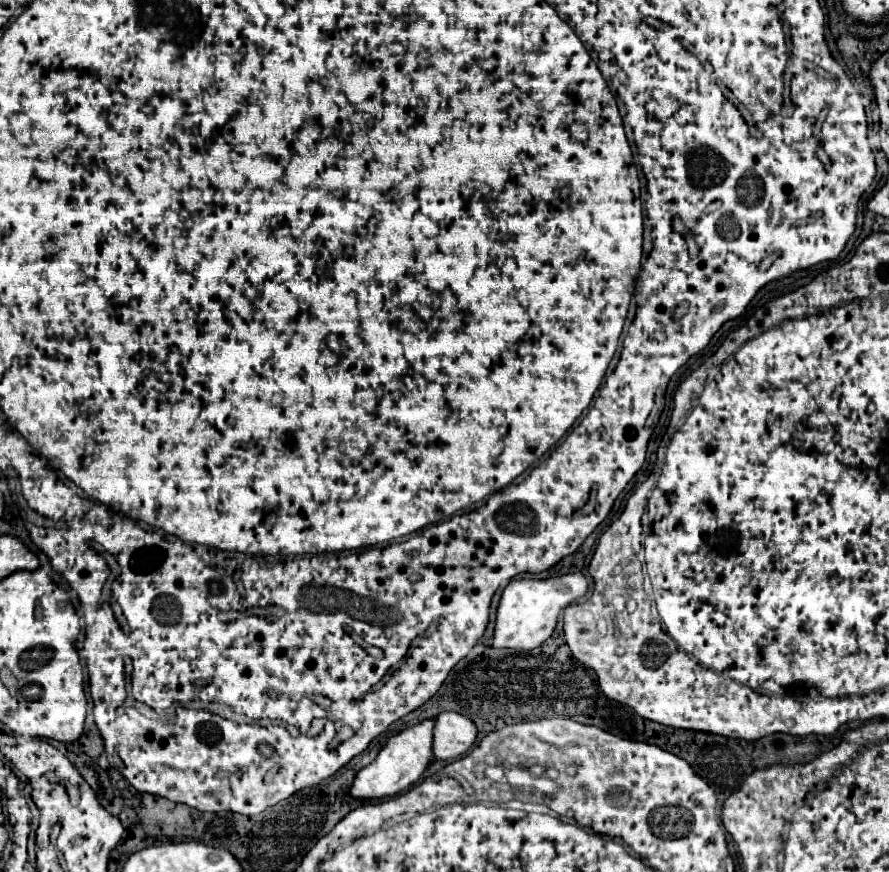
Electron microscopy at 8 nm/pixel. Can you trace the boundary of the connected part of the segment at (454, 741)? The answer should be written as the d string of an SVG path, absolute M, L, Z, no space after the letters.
M442 712L434 728L434 758L454 760L466 754L478 740L476 724L456 712Z

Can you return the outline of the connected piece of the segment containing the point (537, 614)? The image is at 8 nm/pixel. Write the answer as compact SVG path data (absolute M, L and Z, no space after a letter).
M570 572L564 576L552 576L546 580L522 578L512 580L500 598L498 616L496 616L496 630L494 630L494 648L518 648L518 650L532 650L546 642L562 614L562 610L576 600L584 598L588 592L588 580L582 572Z

